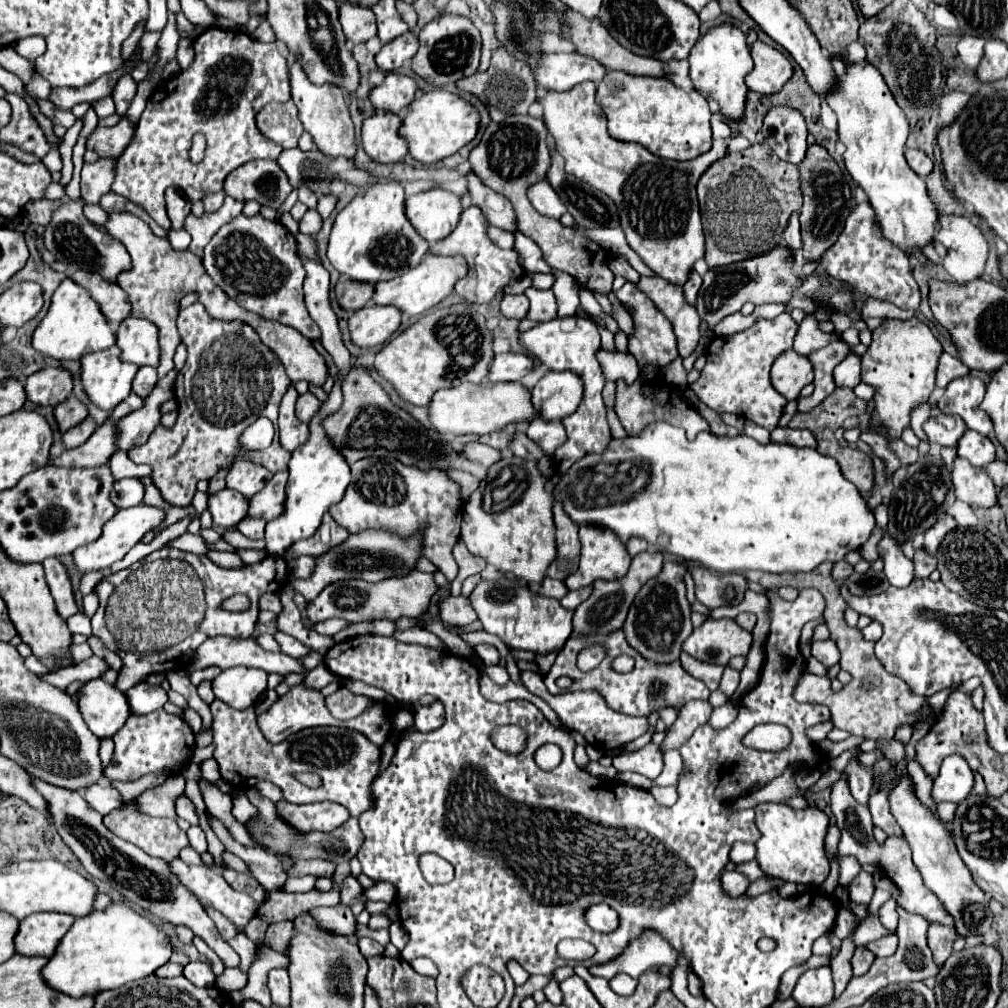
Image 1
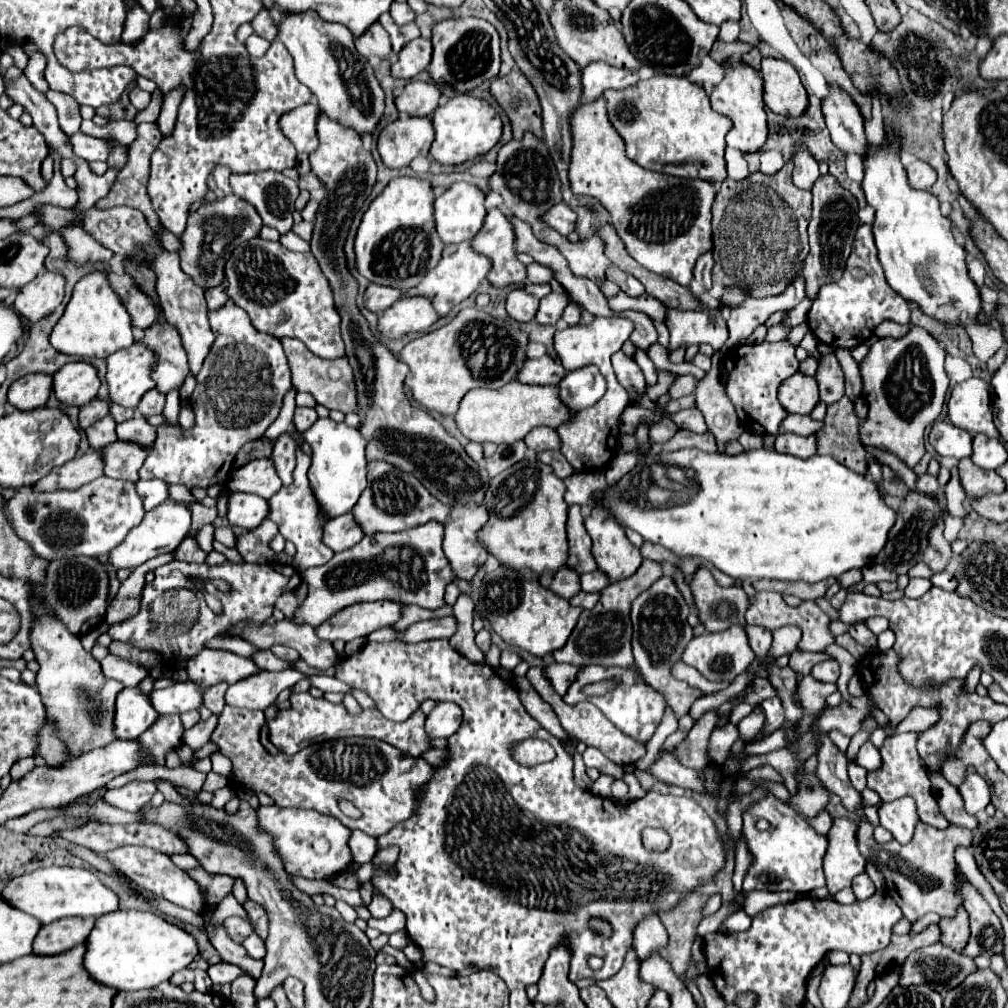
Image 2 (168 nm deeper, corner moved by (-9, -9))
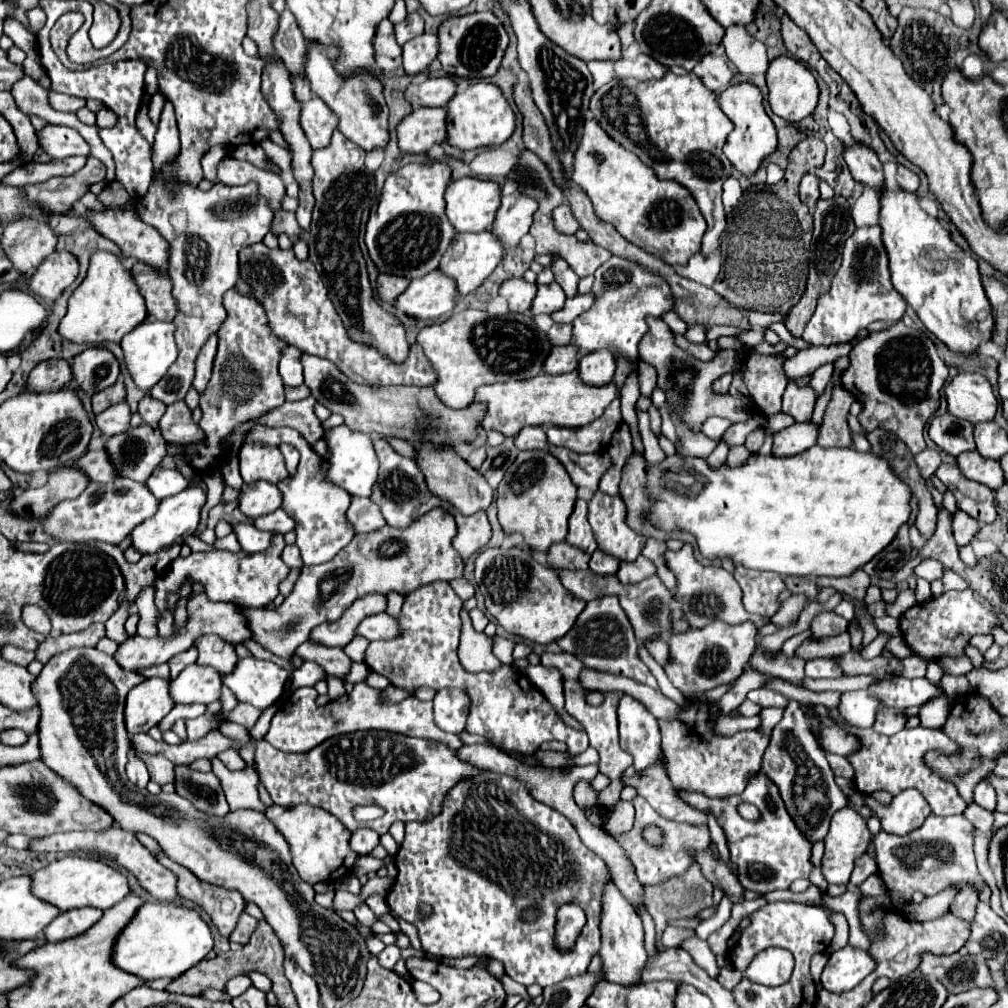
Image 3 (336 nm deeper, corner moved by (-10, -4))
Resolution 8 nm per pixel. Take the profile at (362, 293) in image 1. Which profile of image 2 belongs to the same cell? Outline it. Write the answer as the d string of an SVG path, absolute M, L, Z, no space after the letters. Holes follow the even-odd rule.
M369 285L365 289L365 295L363 295L363 303L369 311L381 315L385 309L389 309L397 299L401 297L401 291L399 289L393 289L393 287L383 287L383 285Z

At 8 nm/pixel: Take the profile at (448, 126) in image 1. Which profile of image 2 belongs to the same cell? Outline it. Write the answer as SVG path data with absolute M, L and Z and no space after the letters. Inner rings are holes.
M457 95L449 99L445 105L435 109L431 121L435 127L435 141L429 153L441 165L459 165L481 157L489 149L493 149L501 137L501 119L493 111L493 107L487 101L475 99L471 95Z

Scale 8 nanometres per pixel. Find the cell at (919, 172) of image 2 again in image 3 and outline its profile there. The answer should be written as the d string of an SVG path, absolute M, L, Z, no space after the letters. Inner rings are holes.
M898 166L898 170L896 170L896 182L906 192L916 192L918 186L920 186L918 176L912 170L908 170L906 166Z

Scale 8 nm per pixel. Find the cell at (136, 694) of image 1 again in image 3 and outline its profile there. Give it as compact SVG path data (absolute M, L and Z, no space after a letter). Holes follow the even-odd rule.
M190 664L186 666L176 680L172 680L172 698L180 704L210 704L220 698L222 676L210 666Z

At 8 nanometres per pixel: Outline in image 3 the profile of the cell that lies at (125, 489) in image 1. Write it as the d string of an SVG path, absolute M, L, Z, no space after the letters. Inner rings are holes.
M156 468L146 484L152 490L152 494L156 494L158 500L168 498L168 496L174 496L174 494L178 494L184 488L190 486L190 482L178 470L174 470L174 468L172 470Z

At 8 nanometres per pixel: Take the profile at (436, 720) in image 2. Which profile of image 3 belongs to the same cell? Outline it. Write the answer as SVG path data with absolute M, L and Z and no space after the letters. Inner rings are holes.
M442 688L434 696L434 720L444 732L460 734L466 728L470 698L460 688Z

